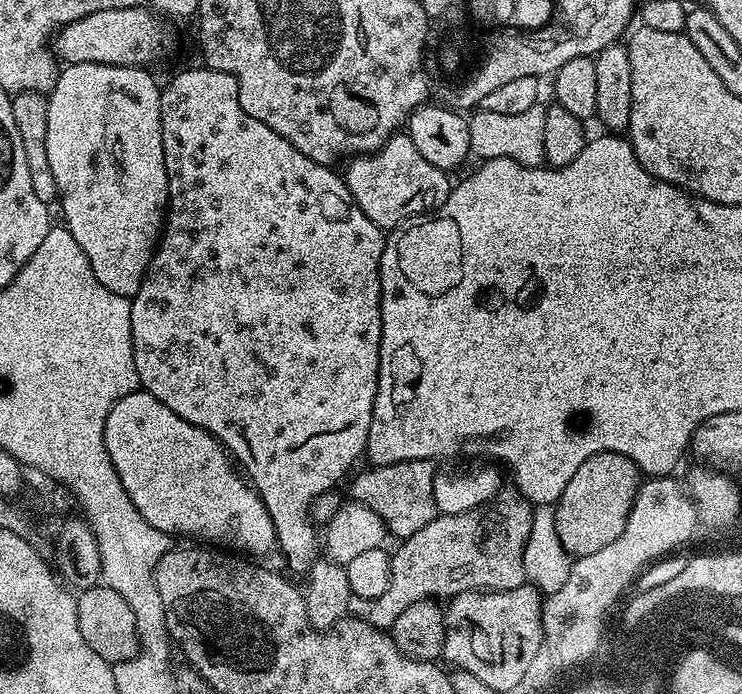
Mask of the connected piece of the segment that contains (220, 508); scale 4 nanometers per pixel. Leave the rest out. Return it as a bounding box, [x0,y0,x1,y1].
[104,390,277,554]

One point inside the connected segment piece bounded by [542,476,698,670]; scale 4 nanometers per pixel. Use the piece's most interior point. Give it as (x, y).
(663, 516)

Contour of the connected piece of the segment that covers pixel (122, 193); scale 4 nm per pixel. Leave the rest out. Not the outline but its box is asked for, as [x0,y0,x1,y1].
[46,64,168,298]

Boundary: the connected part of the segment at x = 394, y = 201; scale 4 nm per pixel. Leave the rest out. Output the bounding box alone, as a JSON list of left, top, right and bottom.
[342,134,453,230]

